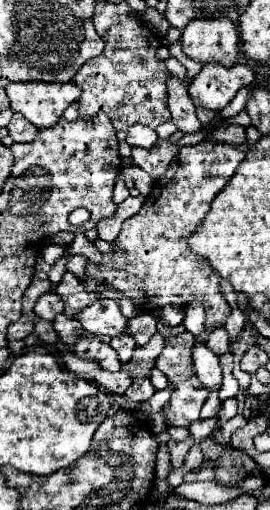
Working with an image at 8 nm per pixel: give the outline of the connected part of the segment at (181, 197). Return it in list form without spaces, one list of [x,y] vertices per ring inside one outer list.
[[[210,140],[182,148],[170,162],[166,174],[152,184],[140,212],[122,224],[116,244],[128,252],[128,268],[112,270],[112,264],[86,262],[86,292],[100,296],[100,288],[108,288],[132,300],[140,312],[152,312],[164,306],[186,308],[190,302],[200,300],[208,316],[208,330],[224,326],[232,308],[220,290],[220,276],[214,274],[214,268],[202,256],[188,248],[188,238],[202,224],[212,198],[236,172],[246,150],[248,146],[232,148],[228,144],[212,144]]]

